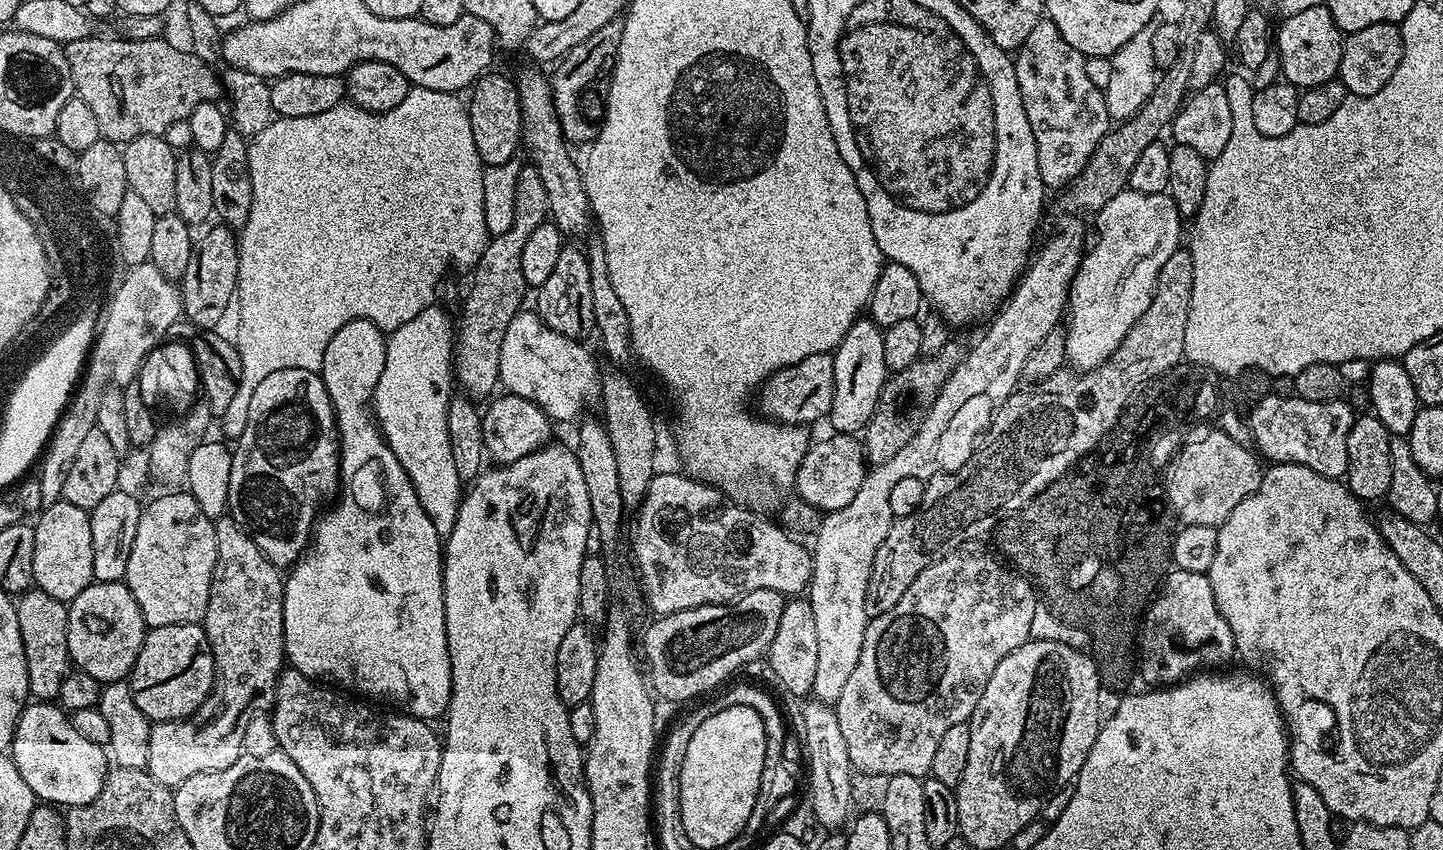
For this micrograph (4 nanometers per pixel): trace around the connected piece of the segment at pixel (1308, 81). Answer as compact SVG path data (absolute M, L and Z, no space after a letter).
M1324 4L1310 7L1308 10L1299 11L1298 14L1290 14L1280 20L1281 24L1274 32L1274 48L1280 52L1280 68L1284 71L1283 79L1293 84L1298 90L1305 90L1318 86L1327 80L1337 79L1342 62L1342 50L1344 49L1345 33L1334 22L1330 10Z

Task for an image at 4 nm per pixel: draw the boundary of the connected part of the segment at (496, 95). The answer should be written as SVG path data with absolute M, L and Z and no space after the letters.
M489 70L478 77L470 88L472 97L466 100L470 130L474 130L474 146L478 146L482 163L490 167L510 162L522 148L522 110L516 80L496 71Z

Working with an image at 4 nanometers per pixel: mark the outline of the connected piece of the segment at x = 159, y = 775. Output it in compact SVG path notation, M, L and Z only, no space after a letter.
M221 515L221 520L215 521L216 525L216 565L214 566L214 574L210 582L210 598L208 599L208 609L202 621L202 627L205 634L208 635L208 641L212 647L212 657L216 663L216 682L212 685L212 692L204 700L197 711L195 718L186 720L162 720L153 723L150 727L150 748L146 750L146 769L154 778L154 782L162 782L162 786L175 790L182 782L186 782L186 778L194 778L194 774L210 774L218 770L226 770L226 766L234 766L234 762L238 762L242 755L240 747L244 744L244 735L247 734L248 728L244 723L251 716L256 716L259 712L267 713L271 709L276 699L276 684L280 680L280 674L286 667L286 657L284 654L284 619L282 618L282 610L284 609L284 582L285 577L282 575L281 569L271 564L268 555L258 547L254 542L254 538L250 538L247 534L236 525L231 516Z

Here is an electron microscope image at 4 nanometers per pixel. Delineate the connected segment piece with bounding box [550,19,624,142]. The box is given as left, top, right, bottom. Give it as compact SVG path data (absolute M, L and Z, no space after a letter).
M619 19L610 21L606 26L602 26L602 30L590 34L590 38L582 42L582 46L574 46L574 50L567 52L564 59L555 65L556 73L550 76L552 97L556 112L560 115L560 125L569 141L591 142L600 132L623 29L624 25Z

